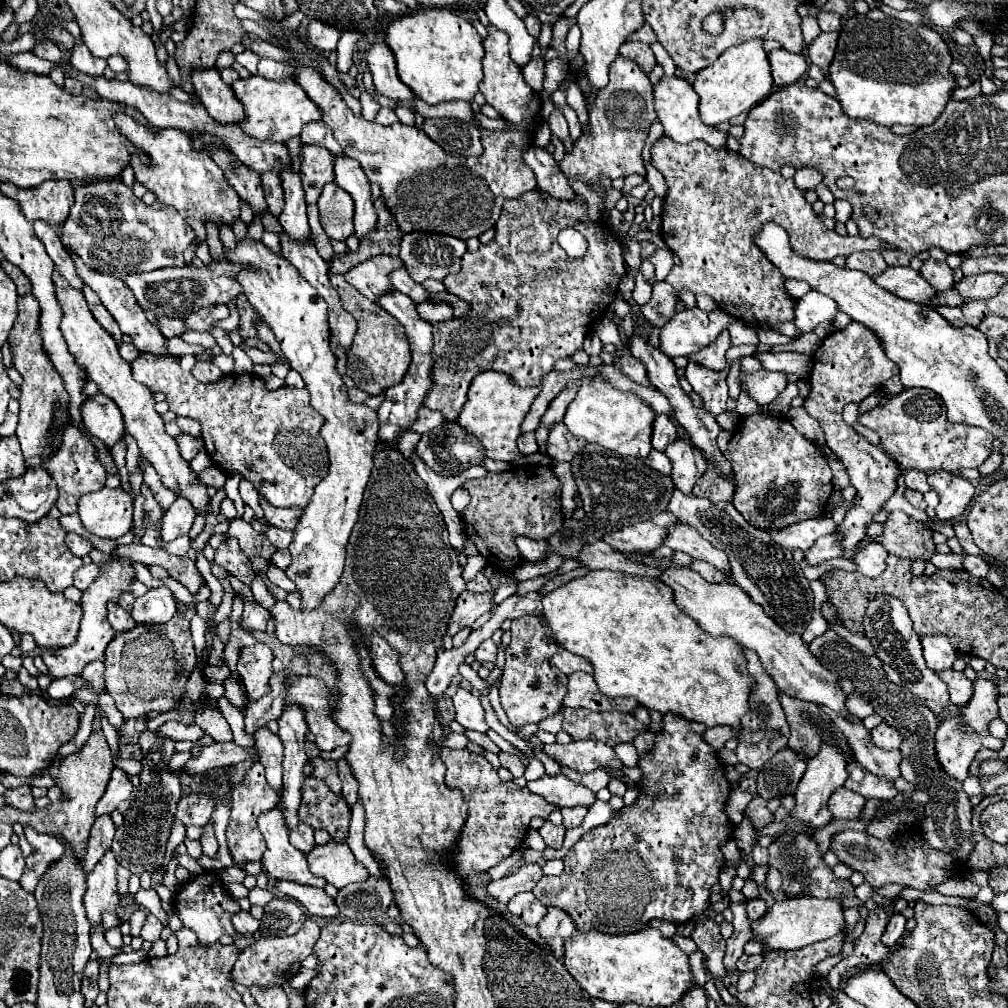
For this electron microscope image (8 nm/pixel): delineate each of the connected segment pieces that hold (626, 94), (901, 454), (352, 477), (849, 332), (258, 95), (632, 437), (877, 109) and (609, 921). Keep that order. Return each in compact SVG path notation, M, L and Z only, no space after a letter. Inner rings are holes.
M618 55L616 61L610 65L608 85L598 91L596 103L588 107L590 133L580 135L580 139L574 143L574 149L564 155L560 169L578 181L588 181L590 187L600 195L604 191L604 187L600 185L600 175L616 179L636 173L644 177L646 169L640 153L648 137L648 129L656 119L652 91L654 89L648 75L630 59Z
M904 389L894 397L884 397L878 407L860 415L858 421L880 435L882 447L904 469L920 469L926 473L944 469L958 473L962 467L978 469L992 451L994 435L986 429L950 423L944 413L944 401L930 389Z
M248 237L238 241L238 247L226 251L226 255L230 263L250 265L250 269L242 269L236 275L236 281L244 287L244 295L258 315L274 331L290 367L302 375L306 389L310 391L310 405L326 419L320 435L328 447L330 469L328 475L316 485L314 495L294 529L290 543L292 565L286 569L286 575L298 585L302 609L314 609L340 581L346 559L346 543L358 519L362 493L374 467L372 453L378 439L378 417L374 409L356 405L348 399L348 387L336 371L336 357L328 343L330 331L326 301L318 297L316 289L300 277L300 273L296 273L296 267L292 267L282 255L272 253L260 241L252 241Z
M850 323L846 329L834 331L828 335L820 349L814 353L814 367L810 375L810 393L804 399L802 409L818 419L824 435L826 435L826 445L838 455L842 465L846 467L852 485L856 487L858 495L854 499L854 509L846 513L846 519L838 527L838 533L844 535L842 547L844 553L850 555L858 541L866 537L866 525L872 523L872 515L880 511L880 507L894 495L896 491L896 477L900 475L900 467L878 447L868 443L858 431L854 431L850 425L844 423L842 419L842 409L848 403L860 403L868 395L876 393L882 383L898 373L896 363L888 361L884 355L884 349L880 347L880 341L876 335L866 329L864 325Z
M252 75L248 79L236 81L232 89L246 109L246 119L240 123L240 127L244 129L244 133L260 141L270 139L276 143L284 143L292 137L298 137L306 123L322 119L320 107L314 105L312 99L308 99L308 95L302 91L292 75L284 77L284 81L268 81L266 77Z
M590 379L584 381L576 399L568 405L564 415L564 425L574 433L574 437L582 437L588 443L598 443L614 453L626 457L646 457L652 451L650 435L656 415L648 405L644 405L636 395L622 393L614 389L608 381Z
M874 7L866 15L852 15L842 25L838 37L838 51L830 65L828 77L838 91L838 101L848 117L868 119L884 127L892 127L896 123L924 127L932 125L936 117L940 117L940 113L944 111L946 103L952 97L952 91L956 89L956 79L950 73L952 61L954 55L950 53L946 41L934 29L924 25L904 23Z
M664 715L664 727L656 735L654 749L640 755L646 793L632 807L618 811L618 819L582 835L566 853L564 871L558 877L542 877L532 891L542 905L564 909L578 931L596 929L610 935L626 935L644 929L652 919L686 923L710 907L710 889L718 883L722 853L720 845L732 837L732 825L724 811L730 795L724 769L716 753L702 741L704 725Z

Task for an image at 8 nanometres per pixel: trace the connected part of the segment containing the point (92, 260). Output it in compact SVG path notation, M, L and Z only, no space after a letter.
M94 181L84 189L74 189L74 205L60 233L62 245L74 255L78 255L84 265L96 269L98 273L108 273L120 279L132 273L144 273L164 267L182 267L182 253L194 241L194 237L194 229L176 213L176 209L160 203L144 205L142 199L136 199L132 189L128 189L122 181Z

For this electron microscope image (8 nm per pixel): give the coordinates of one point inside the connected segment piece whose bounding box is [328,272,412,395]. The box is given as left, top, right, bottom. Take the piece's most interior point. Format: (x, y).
(380, 355)

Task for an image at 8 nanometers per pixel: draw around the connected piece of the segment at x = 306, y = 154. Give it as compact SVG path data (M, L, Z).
M306 143L300 147L300 155L302 155L300 177L306 193L306 203L316 203L322 193L322 187L334 181L334 169L332 169L334 155L326 147L306 145Z

